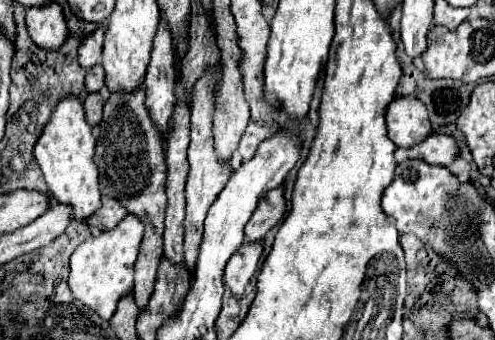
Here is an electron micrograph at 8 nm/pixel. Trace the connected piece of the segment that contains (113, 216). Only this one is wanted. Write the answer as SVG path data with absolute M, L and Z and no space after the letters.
M102 196L102 208L92 218L88 218L86 224L94 232L104 232L104 230L112 230L124 216L126 216L126 208L122 204L118 204L114 198Z

